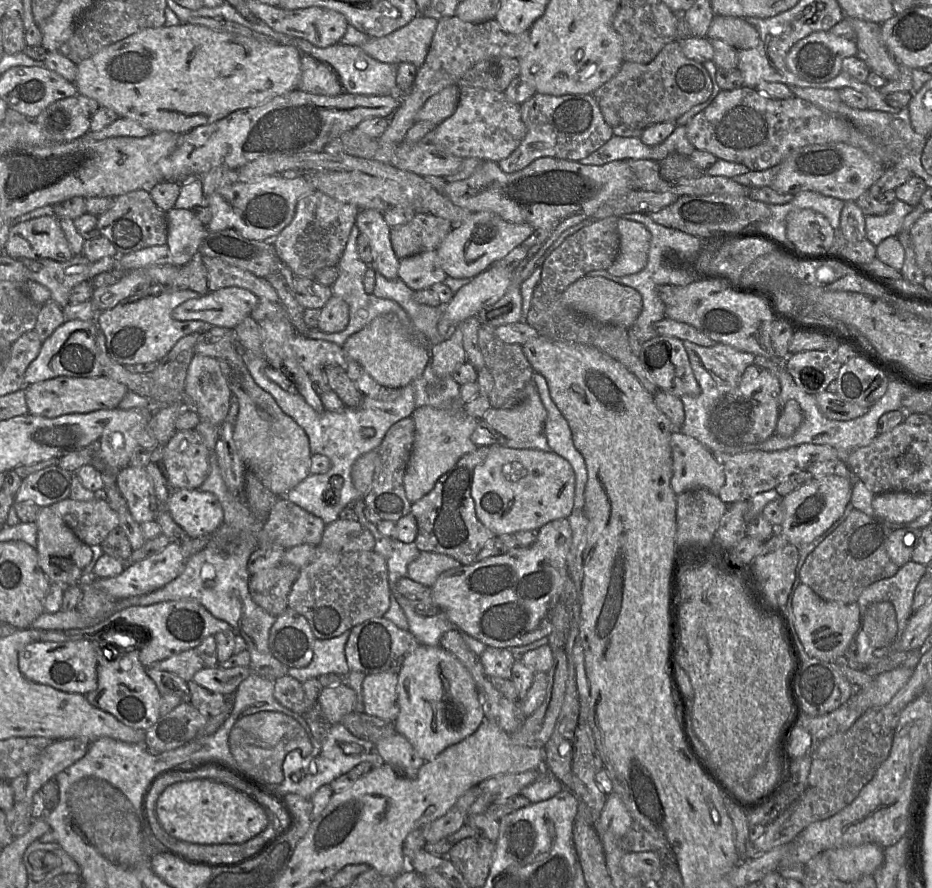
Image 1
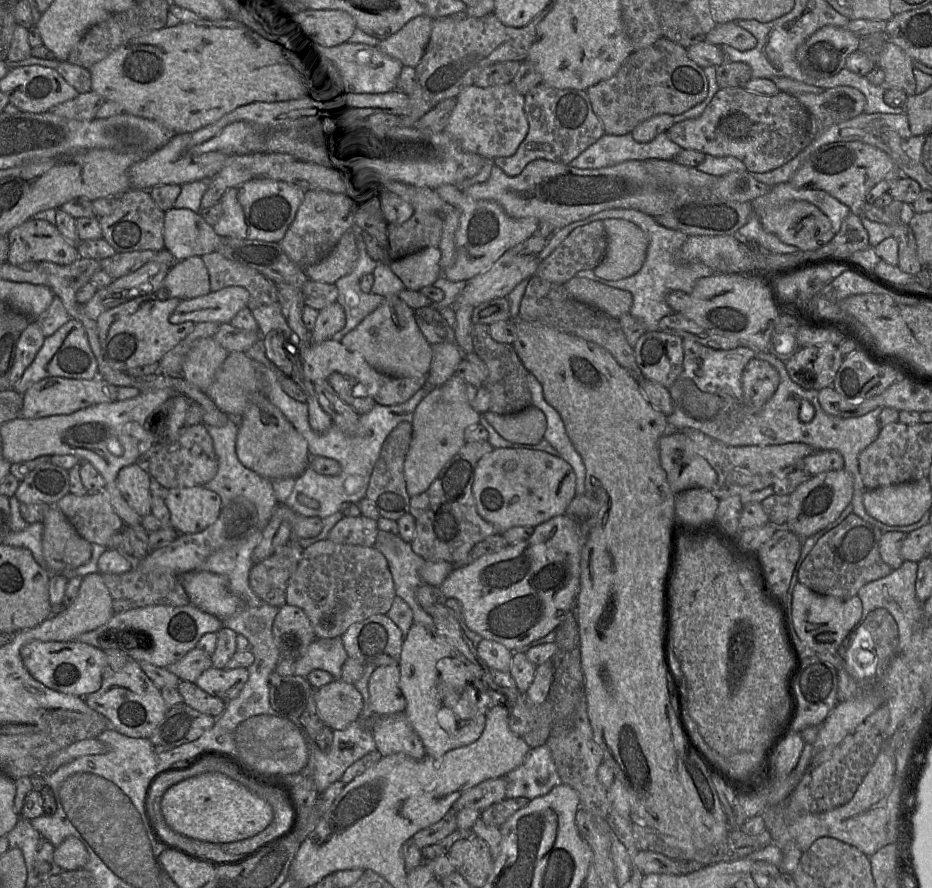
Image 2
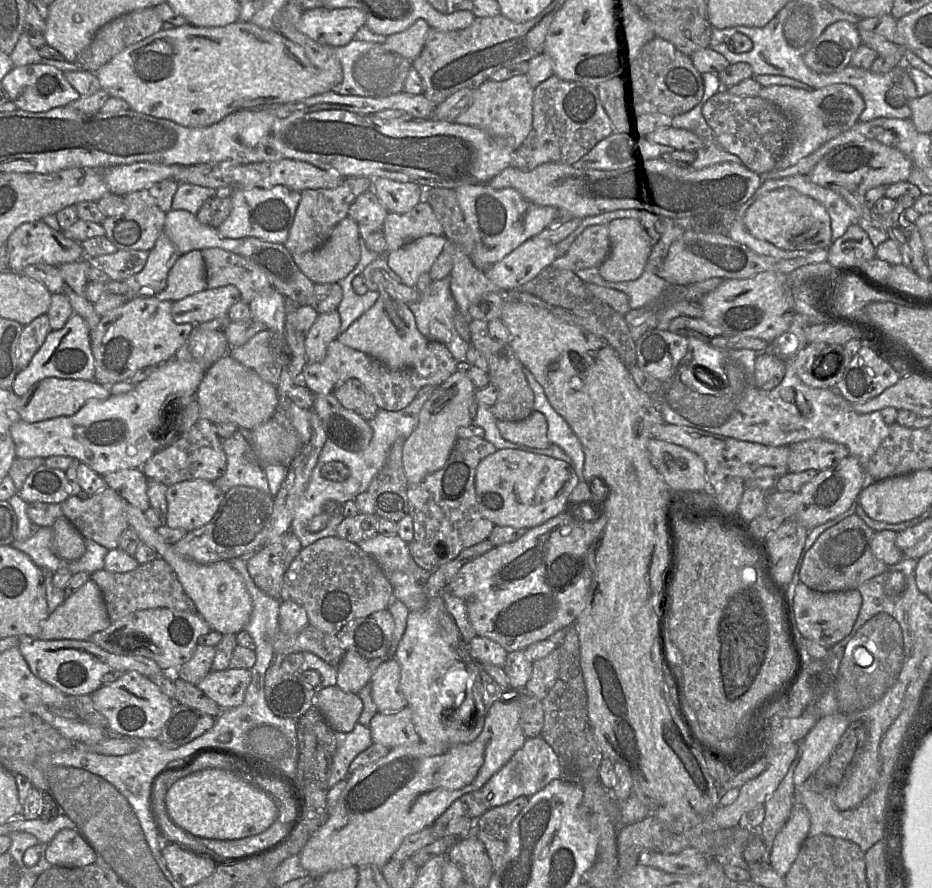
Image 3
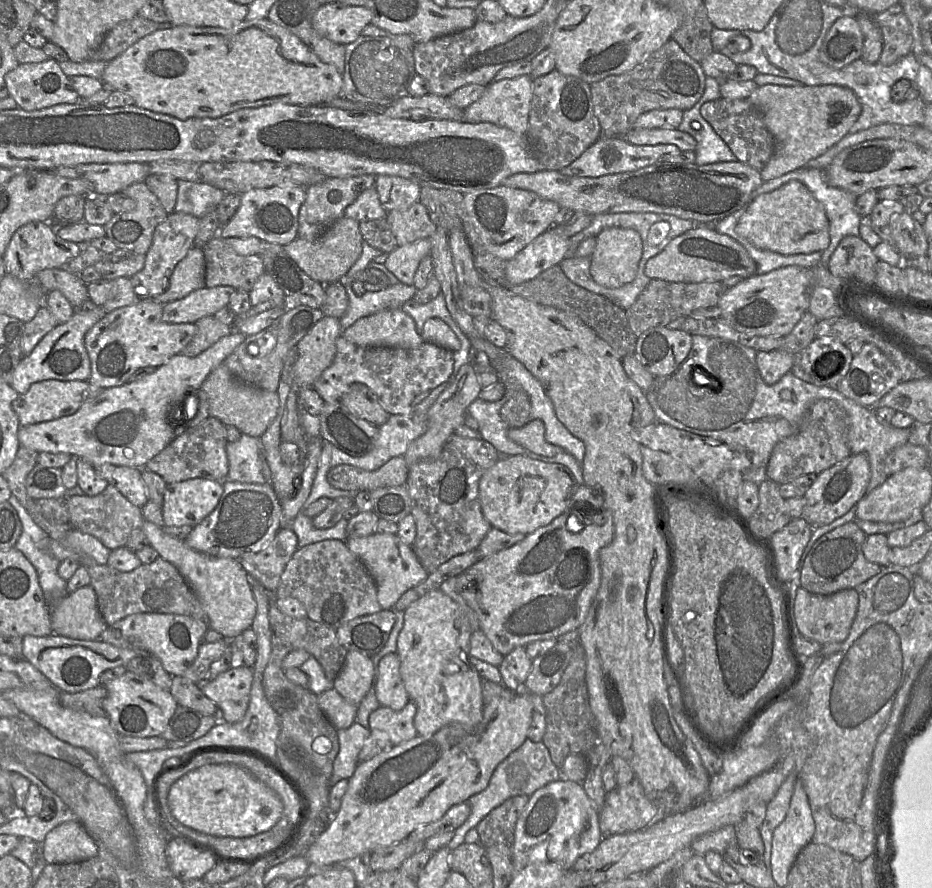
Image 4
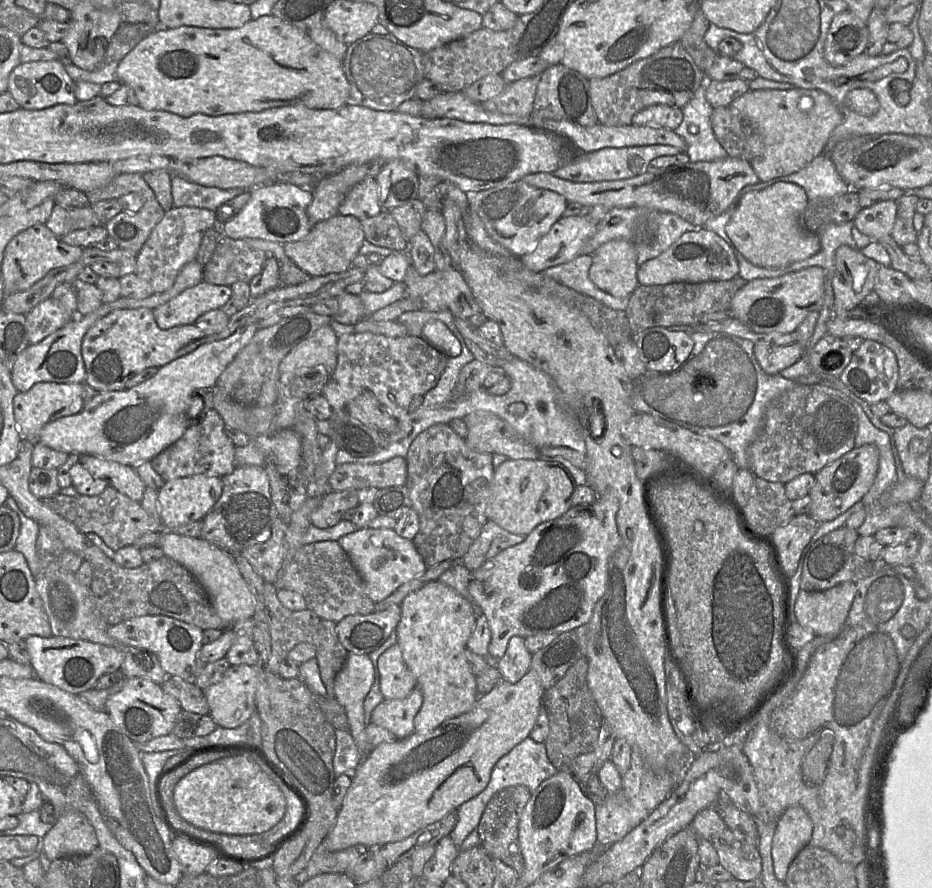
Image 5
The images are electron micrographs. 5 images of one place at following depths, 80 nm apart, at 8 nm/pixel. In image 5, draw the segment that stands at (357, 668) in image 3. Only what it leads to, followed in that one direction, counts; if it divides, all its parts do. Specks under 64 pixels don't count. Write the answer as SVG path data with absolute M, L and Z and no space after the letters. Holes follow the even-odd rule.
M348 654L334 683L334 698L347 716L348 730L365 757L371 751L364 722L364 700L374 681L374 669L368 655Z

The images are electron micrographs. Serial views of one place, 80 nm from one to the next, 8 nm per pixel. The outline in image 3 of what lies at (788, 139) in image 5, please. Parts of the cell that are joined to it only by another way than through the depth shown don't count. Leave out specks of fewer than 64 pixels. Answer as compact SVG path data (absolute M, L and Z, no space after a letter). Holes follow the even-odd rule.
M843 83L812 90L769 85L762 87L758 96L778 106L789 117L792 124L787 150L774 168L779 170L795 165L828 140L850 129L859 121L859 117L865 108L865 101L858 90Z

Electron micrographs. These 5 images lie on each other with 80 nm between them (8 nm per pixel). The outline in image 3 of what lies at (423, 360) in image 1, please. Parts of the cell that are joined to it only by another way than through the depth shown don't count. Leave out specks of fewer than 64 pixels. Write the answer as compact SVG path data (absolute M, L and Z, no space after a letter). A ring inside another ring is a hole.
M382 296L341 333L338 340L345 346L371 356L392 370L403 370L419 364L426 357L429 342L418 330L415 315L407 304Z

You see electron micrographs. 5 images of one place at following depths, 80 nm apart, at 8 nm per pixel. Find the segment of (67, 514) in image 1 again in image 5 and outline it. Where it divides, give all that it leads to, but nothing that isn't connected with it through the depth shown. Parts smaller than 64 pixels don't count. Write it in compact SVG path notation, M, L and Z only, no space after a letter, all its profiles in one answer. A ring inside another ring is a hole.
M110 485L96 496L77 495L77 515L73 523L84 534L98 535L115 552L125 546L132 546L145 533L161 533L164 530L161 519L156 520L143 509L140 502L132 500Z

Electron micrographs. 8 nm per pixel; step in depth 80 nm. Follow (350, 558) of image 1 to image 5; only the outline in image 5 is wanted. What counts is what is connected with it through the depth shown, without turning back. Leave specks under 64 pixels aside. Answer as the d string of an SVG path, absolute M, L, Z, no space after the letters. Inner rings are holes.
M337 541L303 545L286 570L279 570L278 577L279 589L302 595L307 608L322 619L338 623L349 615L374 612L375 603L366 595L361 576Z

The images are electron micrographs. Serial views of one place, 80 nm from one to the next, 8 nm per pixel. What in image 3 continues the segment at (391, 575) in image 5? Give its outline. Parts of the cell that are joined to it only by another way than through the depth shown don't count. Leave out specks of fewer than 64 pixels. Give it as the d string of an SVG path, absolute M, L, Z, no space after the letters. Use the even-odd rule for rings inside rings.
M376 534L357 545L378 563L385 575L408 570L410 560L413 560L408 543L398 535Z

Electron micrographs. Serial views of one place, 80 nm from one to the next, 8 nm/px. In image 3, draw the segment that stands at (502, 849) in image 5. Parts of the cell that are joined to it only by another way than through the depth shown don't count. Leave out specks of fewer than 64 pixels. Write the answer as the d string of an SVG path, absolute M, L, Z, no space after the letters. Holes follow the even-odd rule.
M520 796L501 806L489 808L476 820L477 828L489 836L506 841L512 822L525 807L528 799L529 797Z

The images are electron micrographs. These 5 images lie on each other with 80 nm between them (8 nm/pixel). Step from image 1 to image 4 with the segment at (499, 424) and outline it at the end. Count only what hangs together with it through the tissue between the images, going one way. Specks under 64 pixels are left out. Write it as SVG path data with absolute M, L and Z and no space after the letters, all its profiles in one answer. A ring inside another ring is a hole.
M530 420L522 427L509 427L507 436L513 442L542 456L555 456L565 451L545 440L545 426L542 420Z

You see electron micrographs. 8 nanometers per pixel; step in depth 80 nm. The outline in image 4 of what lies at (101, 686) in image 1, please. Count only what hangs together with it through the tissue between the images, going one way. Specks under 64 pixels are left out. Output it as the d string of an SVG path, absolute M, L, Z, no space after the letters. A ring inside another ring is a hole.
M125 672L104 687L107 689L107 694L101 706L119 736L141 738L161 736L178 706L170 691L131 672Z

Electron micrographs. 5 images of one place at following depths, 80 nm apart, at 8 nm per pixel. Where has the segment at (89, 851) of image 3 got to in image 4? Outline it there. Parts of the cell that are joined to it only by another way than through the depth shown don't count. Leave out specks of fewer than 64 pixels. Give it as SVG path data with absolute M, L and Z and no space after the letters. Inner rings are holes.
M78 821L64 822L52 829L43 841L48 864L85 861L98 855L98 847L86 828Z

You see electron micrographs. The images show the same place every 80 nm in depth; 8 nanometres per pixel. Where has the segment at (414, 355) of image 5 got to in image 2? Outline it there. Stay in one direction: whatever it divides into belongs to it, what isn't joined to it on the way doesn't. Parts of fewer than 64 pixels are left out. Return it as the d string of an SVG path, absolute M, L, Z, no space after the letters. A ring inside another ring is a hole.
M332 339L310 343L306 348L300 350L300 358L305 376L313 383L317 380L327 380L333 372L339 372L355 378L365 387L375 403L383 406L404 403L427 384L427 375L420 378L385 375L373 368L361 354L347 350L340 342Z

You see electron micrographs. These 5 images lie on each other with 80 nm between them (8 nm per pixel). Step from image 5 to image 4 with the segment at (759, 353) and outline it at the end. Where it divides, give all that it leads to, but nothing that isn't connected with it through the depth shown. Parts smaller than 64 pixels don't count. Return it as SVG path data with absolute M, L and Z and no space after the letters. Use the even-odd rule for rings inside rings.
M783 350L757 351L756 363L763 381L772 385L791 370L796 356Z

